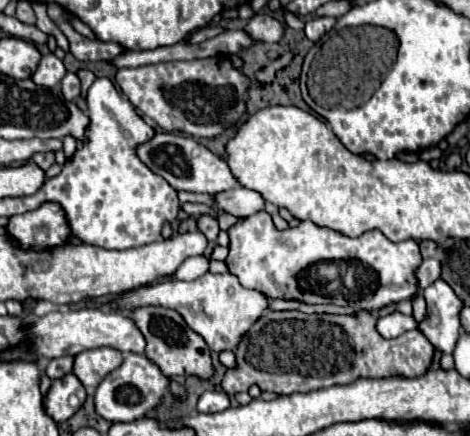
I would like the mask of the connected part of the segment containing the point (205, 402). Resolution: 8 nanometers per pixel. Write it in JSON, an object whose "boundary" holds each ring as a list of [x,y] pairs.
{"boundary":[[[205,391],[199,397],[199,403],[197,403],[199,413],[219,413],[225,409],[229,409],[229,395],[221,391]]]}

